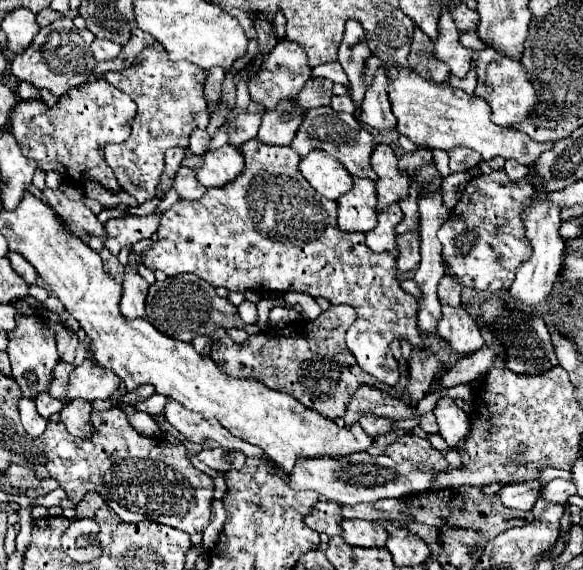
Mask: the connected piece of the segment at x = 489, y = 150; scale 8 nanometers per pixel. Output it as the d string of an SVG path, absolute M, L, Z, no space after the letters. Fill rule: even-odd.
M404 68L394 82L388 82L388 96L402 136L408 136L414 144L426 148L450 150L456 146L466 146L474 152L480 152L482 160L502 156L506 160L504 172L512 182L524 178L528 174L528 166L532 166L544 150L550 150L554 146L554 142L534 142L520 130L500 128L492 122L492 108L488 108L484 98L466 96L464 92L454 90L448 84L436 86L416 76L408 68Z

